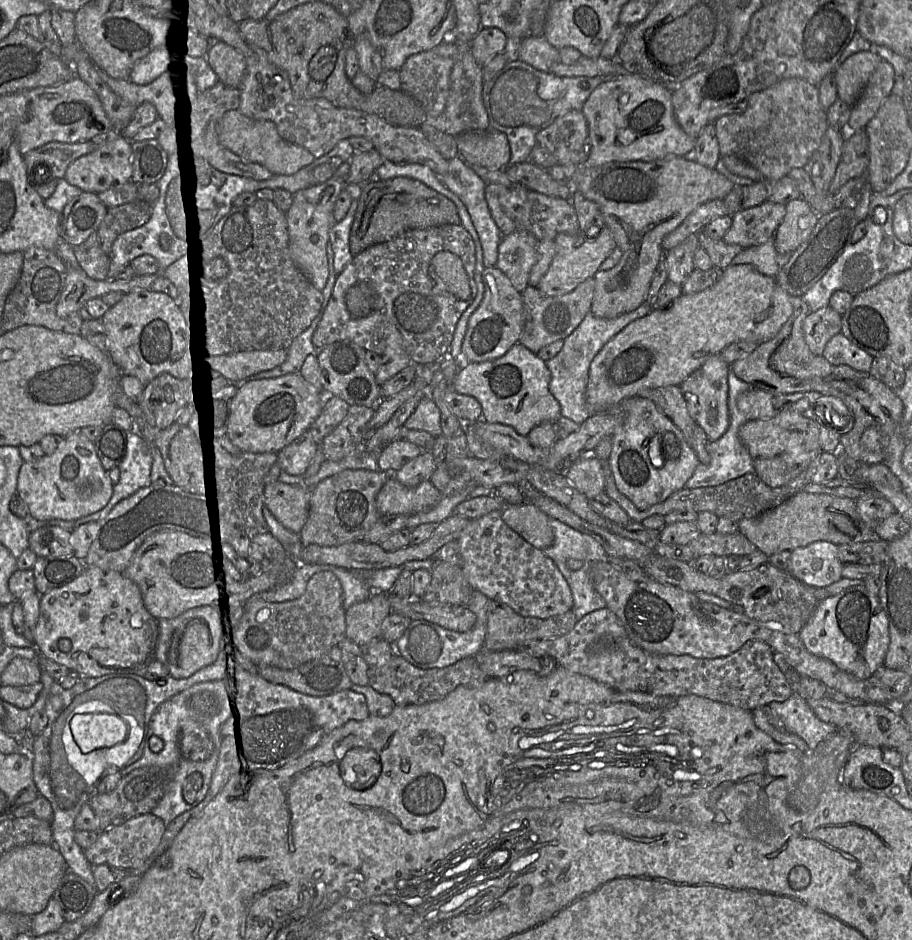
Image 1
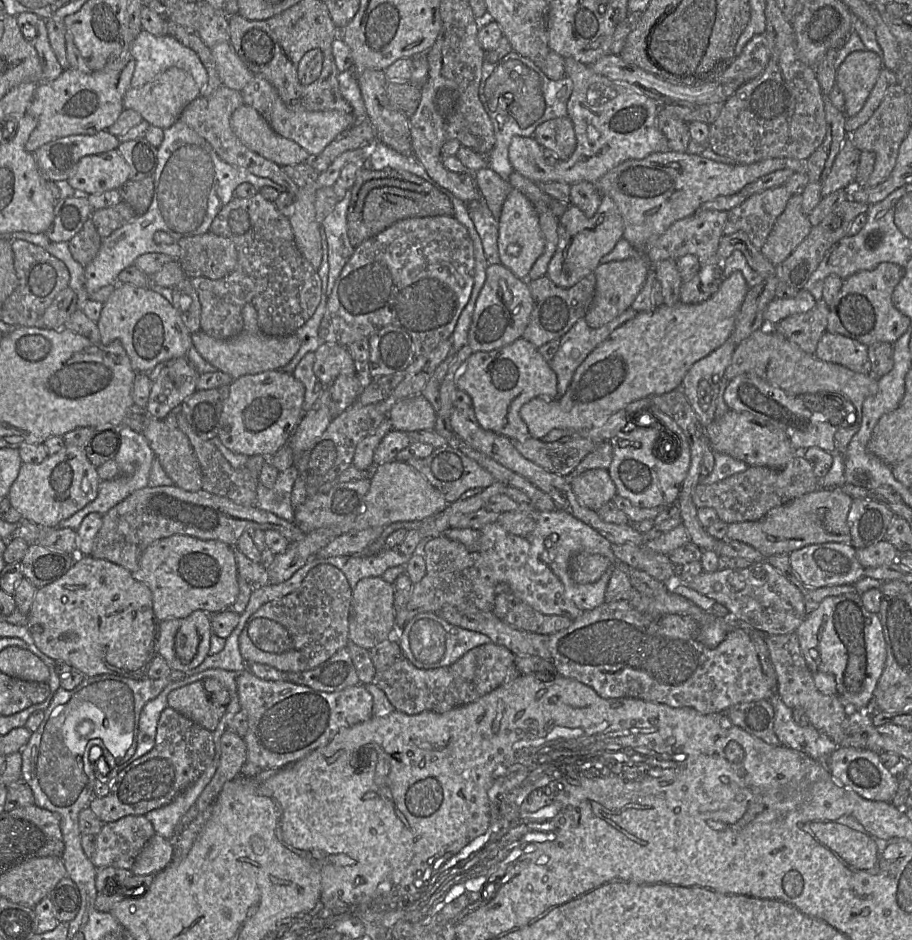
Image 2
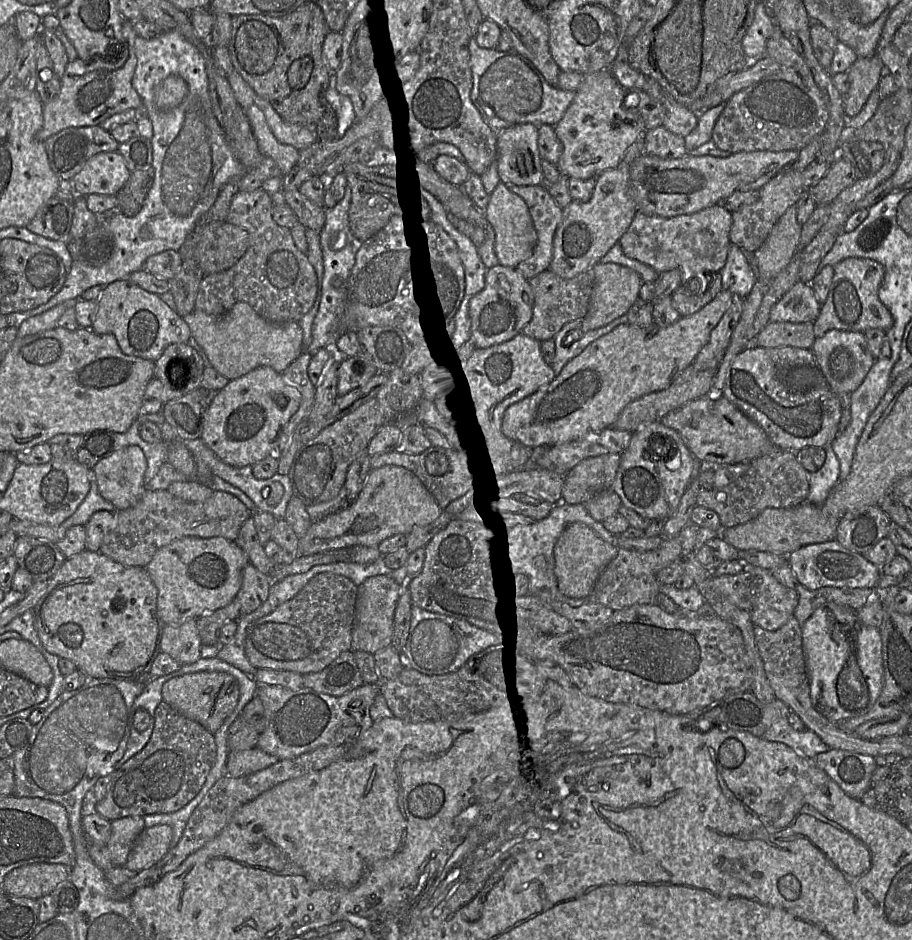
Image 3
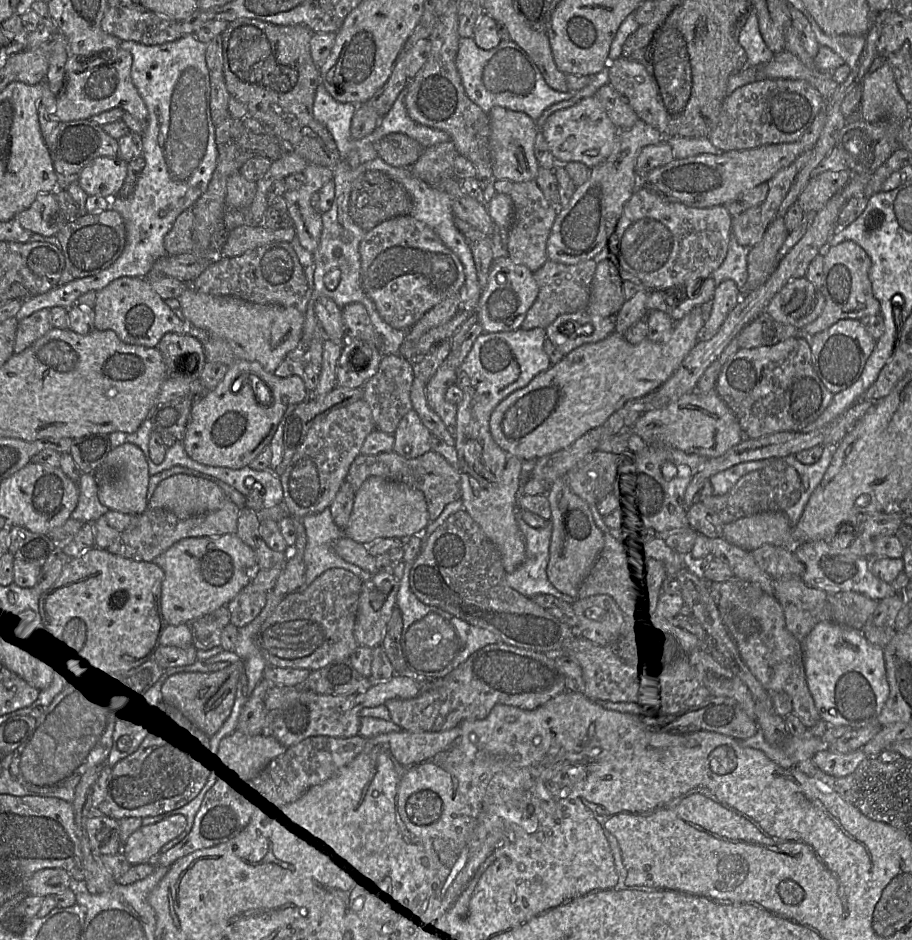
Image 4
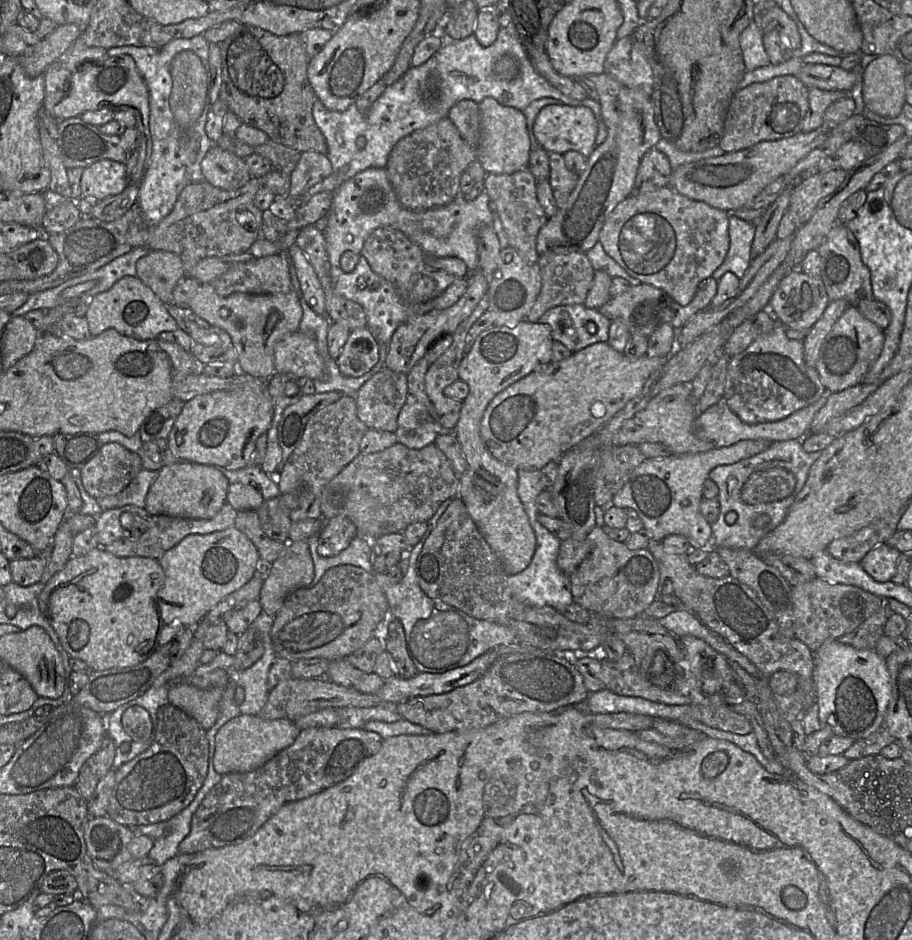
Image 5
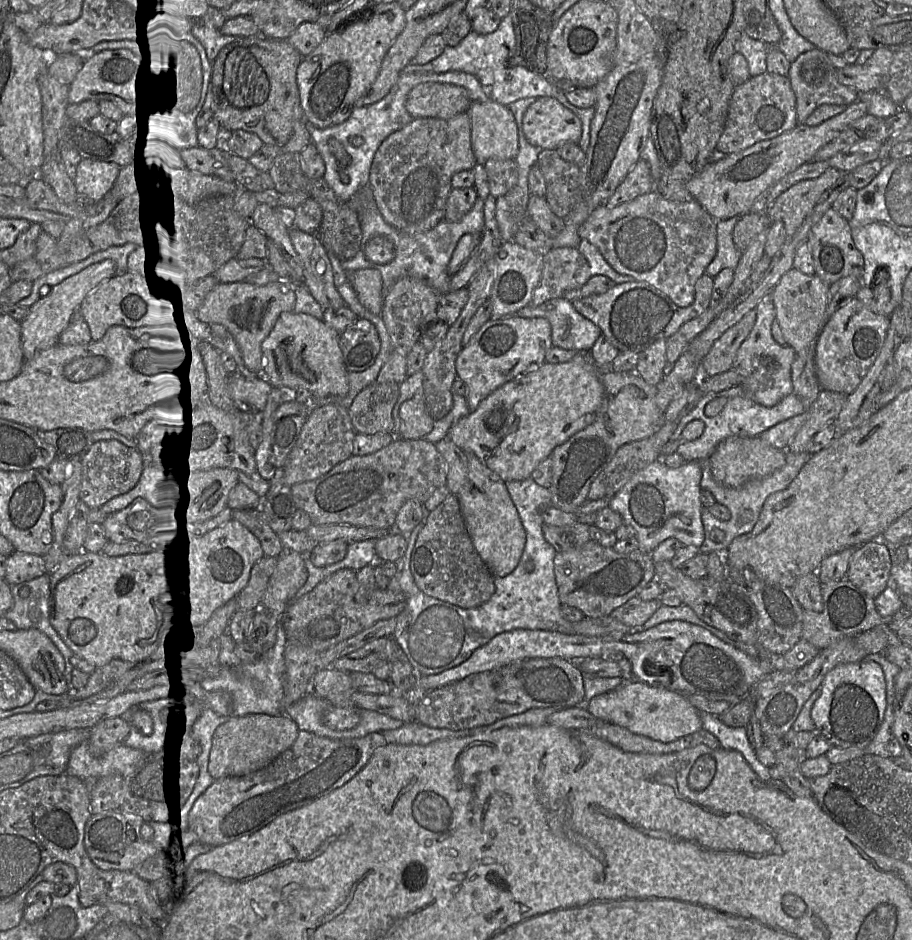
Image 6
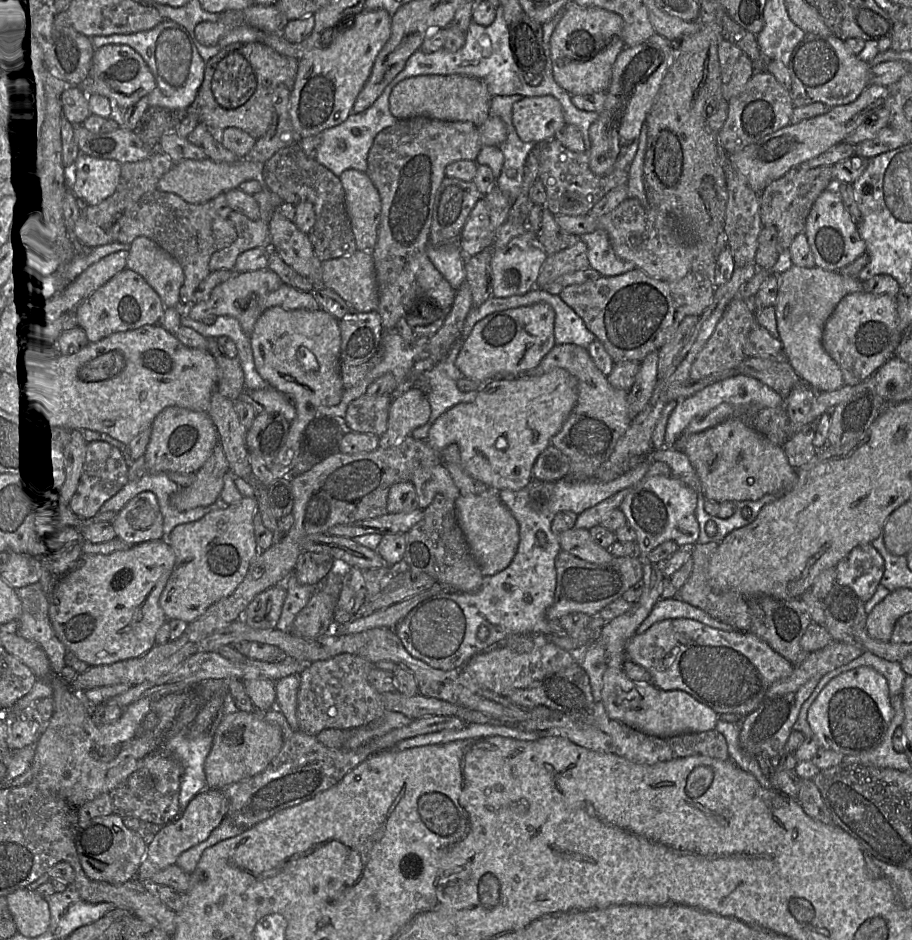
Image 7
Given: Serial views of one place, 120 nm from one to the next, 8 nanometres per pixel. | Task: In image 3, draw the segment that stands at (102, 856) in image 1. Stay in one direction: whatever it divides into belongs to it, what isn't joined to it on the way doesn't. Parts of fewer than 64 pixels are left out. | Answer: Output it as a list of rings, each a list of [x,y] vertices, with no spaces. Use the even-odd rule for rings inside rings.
[[[128,816],[111,821],[107,848],[114,866],[124,866],[136,838],[145,829],[144,818]]]

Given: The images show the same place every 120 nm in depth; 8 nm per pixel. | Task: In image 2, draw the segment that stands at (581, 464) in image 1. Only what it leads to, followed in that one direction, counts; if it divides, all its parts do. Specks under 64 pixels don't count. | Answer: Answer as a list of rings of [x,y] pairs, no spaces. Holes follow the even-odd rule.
[[[608,469],[587,470],[569,480],[578,502],[596,512],[617,495]]]

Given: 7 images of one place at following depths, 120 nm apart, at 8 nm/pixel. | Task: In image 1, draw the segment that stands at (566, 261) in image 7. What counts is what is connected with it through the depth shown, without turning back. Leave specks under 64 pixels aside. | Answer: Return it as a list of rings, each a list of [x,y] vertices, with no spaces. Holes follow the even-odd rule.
[[[588,278],[573,291],[560,296],[547,296],[537,287],[527,286],[522,294],[524,307],[524,329],[519,343],[537,354],[542,348],[567,338],[591,311],[594,294],[594,278]]]

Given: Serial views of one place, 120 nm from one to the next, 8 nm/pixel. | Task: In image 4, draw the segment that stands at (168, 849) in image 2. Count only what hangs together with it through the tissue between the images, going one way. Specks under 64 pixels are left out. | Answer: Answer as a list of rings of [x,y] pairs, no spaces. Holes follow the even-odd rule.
[[[178,816],[142,826],[130,835],[120,853],[123,853],[131,866],[152,863],[161,848],[184,831],[185,825],[185,817]]]

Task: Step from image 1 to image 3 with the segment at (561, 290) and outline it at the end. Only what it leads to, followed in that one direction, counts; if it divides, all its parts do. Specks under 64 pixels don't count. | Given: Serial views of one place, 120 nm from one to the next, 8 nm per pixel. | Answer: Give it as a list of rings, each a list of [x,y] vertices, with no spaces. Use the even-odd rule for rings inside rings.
[[[643,136],[631,144],[616,168],[603,171],[595,177],[595,187],[587,202],[573,200],[562,209],[562,219],[553,241],[553,256],[549,270],[564,279],[592,269],[619,241],[636,213],[632,198],[630,166],[644,153]]]

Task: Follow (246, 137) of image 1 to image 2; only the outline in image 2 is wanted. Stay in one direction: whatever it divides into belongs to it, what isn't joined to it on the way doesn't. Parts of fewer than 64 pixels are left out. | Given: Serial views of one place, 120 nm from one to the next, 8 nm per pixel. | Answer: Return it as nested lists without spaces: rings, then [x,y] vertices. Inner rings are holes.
[[[251,106],[237,108],[231,115],[230,125],[243,145],[279,166],[297,165],[311,158],[297,143],[277,134]]]

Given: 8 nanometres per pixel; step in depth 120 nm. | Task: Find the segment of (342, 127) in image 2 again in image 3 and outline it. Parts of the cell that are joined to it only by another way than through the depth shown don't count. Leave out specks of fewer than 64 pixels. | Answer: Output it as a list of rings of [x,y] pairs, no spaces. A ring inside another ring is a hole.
[[[257,94],[254,105],[263,112],[267,125],[280,143],[291,145],[300,151],[318,141],[313,128],[284,121],[272,105]]]

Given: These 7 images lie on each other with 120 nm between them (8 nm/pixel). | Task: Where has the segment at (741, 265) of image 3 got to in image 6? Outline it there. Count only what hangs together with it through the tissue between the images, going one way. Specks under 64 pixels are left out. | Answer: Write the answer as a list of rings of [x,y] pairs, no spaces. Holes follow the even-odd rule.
[[[739,217],[717,221],[717,252],[705,272],[711,277],[715,277],[724,268],[735,270],[742,257],[733,242],[733,230]]]

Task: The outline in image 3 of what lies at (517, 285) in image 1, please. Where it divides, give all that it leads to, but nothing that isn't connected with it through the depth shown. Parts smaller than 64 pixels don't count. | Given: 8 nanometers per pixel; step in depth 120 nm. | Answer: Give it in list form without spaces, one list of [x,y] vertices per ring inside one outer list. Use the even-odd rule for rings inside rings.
[[[500,182],[490,194],[489,203],[484,213],[495,231],[495,247],[499,263],[517,268],[522,261],[533,254],[537,244],[537,232],[526,202],[512,192],[506,184]]]

